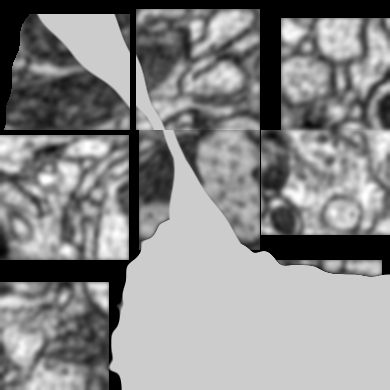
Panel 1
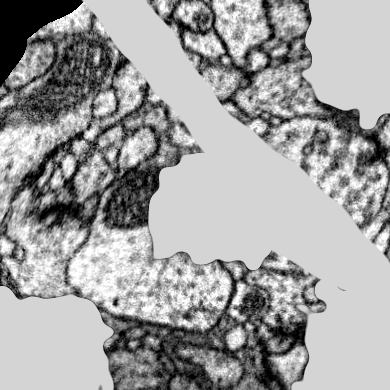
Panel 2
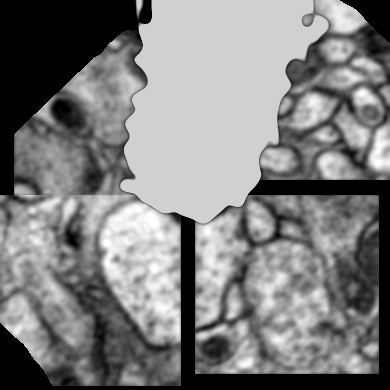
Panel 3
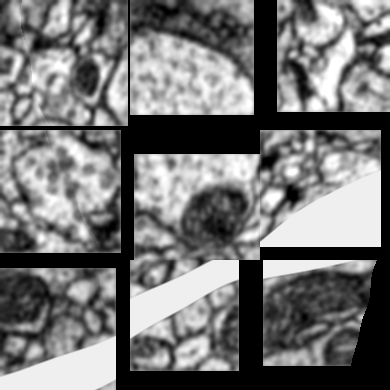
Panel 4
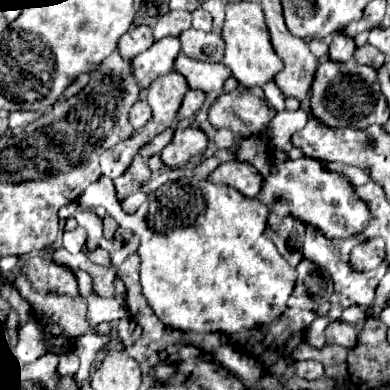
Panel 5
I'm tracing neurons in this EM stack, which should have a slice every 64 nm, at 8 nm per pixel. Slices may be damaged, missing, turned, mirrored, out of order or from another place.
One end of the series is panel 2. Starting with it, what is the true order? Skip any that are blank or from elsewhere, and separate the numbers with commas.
2, 3, 4, 5, 1

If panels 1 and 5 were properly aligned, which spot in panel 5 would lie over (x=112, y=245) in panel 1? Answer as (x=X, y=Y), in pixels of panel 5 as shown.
(x=158, y=272)

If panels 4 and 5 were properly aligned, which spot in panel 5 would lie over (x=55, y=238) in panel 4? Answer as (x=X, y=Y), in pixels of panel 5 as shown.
(x=326, y=154)

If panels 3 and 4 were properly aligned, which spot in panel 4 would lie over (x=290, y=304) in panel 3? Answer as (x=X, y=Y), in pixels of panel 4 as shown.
(x=64, y=190)

